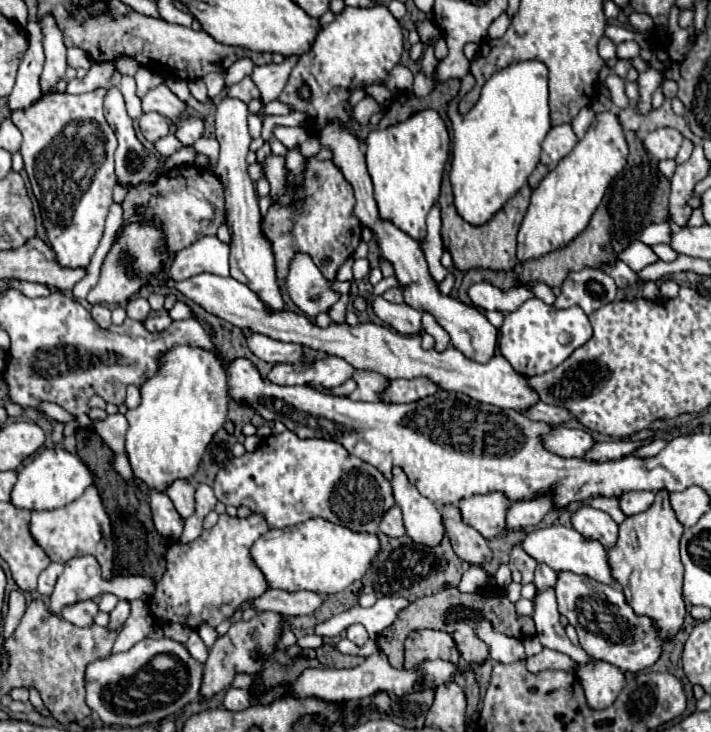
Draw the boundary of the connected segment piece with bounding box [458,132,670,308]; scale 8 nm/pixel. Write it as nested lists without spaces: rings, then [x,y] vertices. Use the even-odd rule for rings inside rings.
[[[626,132],[626,142],[628,142],[628,164],[624,166],[624,170],[612,180],[612,184],[608,186],[602,204],[596,208],[588,228],[574,238],[566,248],[560,248],[556,252],[550,252],[542,258],[536,260],[528,260],[518,264],[518,268],[514,268],[512,272],[494,272],[494,270],[468,270],[464,274],[464,280],[458,288],[458,300],[478,308],[470,298],[468,298],[468,288],[476,282],[488,282],[500,290],[508,290],[516,284],[530,284],[530,282],[542,282],[550,288],[554,286],[562,286],[562,282],[566,280],[568,272],[574,270],[582,270],[584,266],[588,268],[602,268],[604,264],[614,264],[618,260],[618,254],[634,240],[640,238],[640,232],[644,230],[644,226],[650,226],[654,222],[662,222],[668,218],[668,196],[670,196],[670,182],[660,174],[660,170],[656,168],[656,162],[648,156],[648,152],[644,150],[642,142],[636,138],[634,132]]]

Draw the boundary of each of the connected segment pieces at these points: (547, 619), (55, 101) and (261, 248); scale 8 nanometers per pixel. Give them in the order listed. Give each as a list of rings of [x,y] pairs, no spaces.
[[[546,590],[540,592],[536,596],[536,606],[534,606],[534,622],[536,622],[536,636],[542,642],[542,646],[558,650],[562,654],[568,654],[578,666],[584,666],[586,662],[592,662],[594,658],[590,658],[586,654],[586,650],[582,650],[580,646],[574,646],[568,638],[566,632],[560,624],[560,612],[556,608],[556,596],[554,590]]]
[[[98,88],[94,92],[80,96],[54,92],[42,96],[38,102],[34,102],[34,106],[28,106],[26,110],[16,110],[12,114],[14,126],[24,136],[20,154],[24,154],[24,166],[34,196],[42,210],[42,220],[50,238],[50,246],[54,248],[58,262],[66,268],[78,268],[90,264],[90,258],[104,234],[104,220],[112,206],[112,190],[116,184],[116,176],[114,176],[116,138],[102,112],[104,96],[106,96],[106,88]]]
[[[226,96],[216,106],[216,140],[220,142],[220,158],[214,168],[214,174],[224,184],[226,194],[226,224],[230,228],[232,240],[230,240],[230,276],[238,282],[252,288],[272,310],[284,310],[282,294],[280,294],[280,282],[276,278],[274,268],[274,254],[270,250],[270,242],[262,236],[260,230],[260,208],[258,208],[258,194],[254,188],[254,182],[248,176],[248,146],[250,146],[250,134],[248,134],[248,108],[242,100]]]

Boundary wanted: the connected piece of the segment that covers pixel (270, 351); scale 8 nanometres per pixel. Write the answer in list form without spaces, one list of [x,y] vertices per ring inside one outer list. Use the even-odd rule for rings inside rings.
[[[252,334],[246,338],[248,348],[264,362],[278,364],[278,362],[310,362],[308,358],[302,356],[302,346],[300,344],[288,344],[288,342],[278,342],[272,338],[266,338],[262,334]]]

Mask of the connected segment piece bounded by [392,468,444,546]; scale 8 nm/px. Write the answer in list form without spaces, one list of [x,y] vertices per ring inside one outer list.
[[[394,470],[392,478],[394,498],[404,514],[406,534],[422,546],[440,546],[444,538],[442,512],[428,498],[418,494],[416,486],[408,482],[402,470]]]

